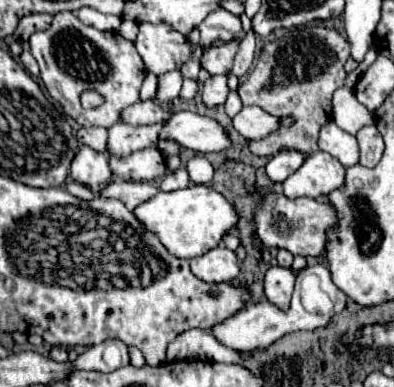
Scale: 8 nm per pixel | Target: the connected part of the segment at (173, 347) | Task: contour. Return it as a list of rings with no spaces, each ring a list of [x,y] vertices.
[[[189,329],[187,333],[181,333],[167,347],[167,361],[171,363],[171,361],[179,361],[179,359],[241,363],[245,359],[245,353],[221,345],[219,341],[215,341],[215,337],[211,337],[203,329]]]

